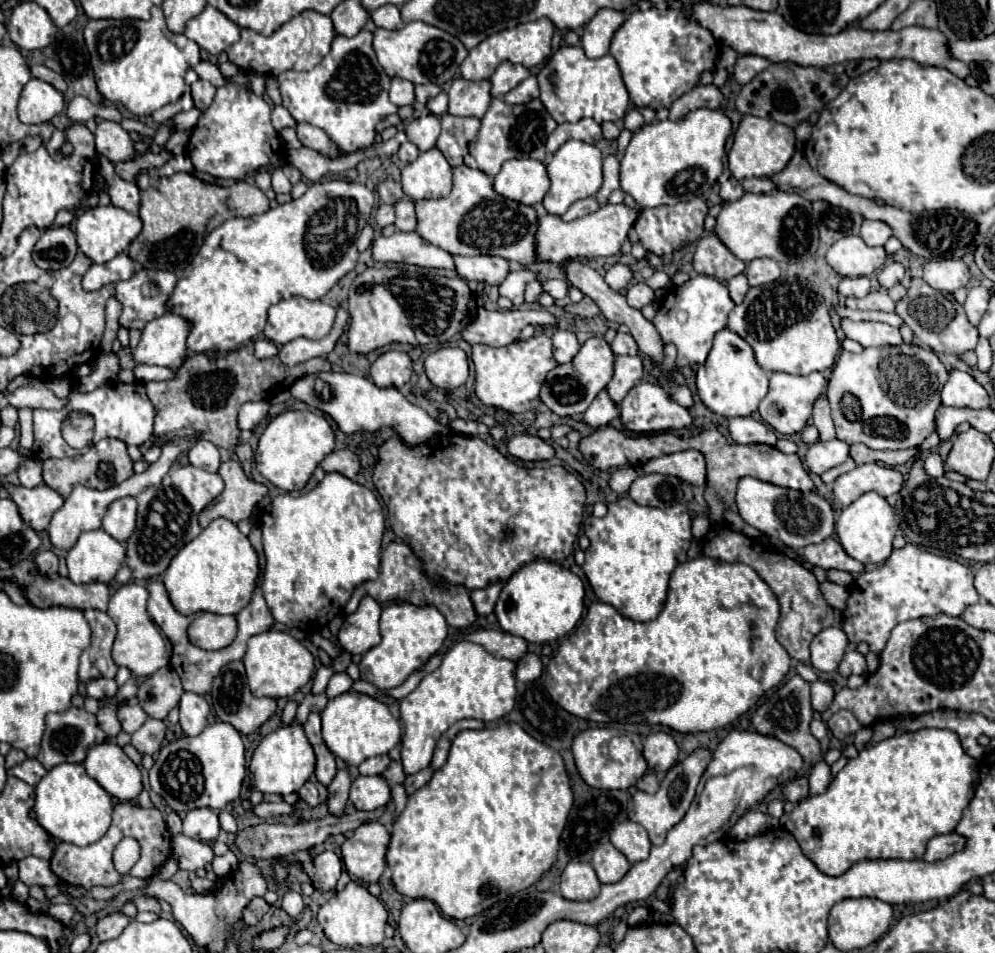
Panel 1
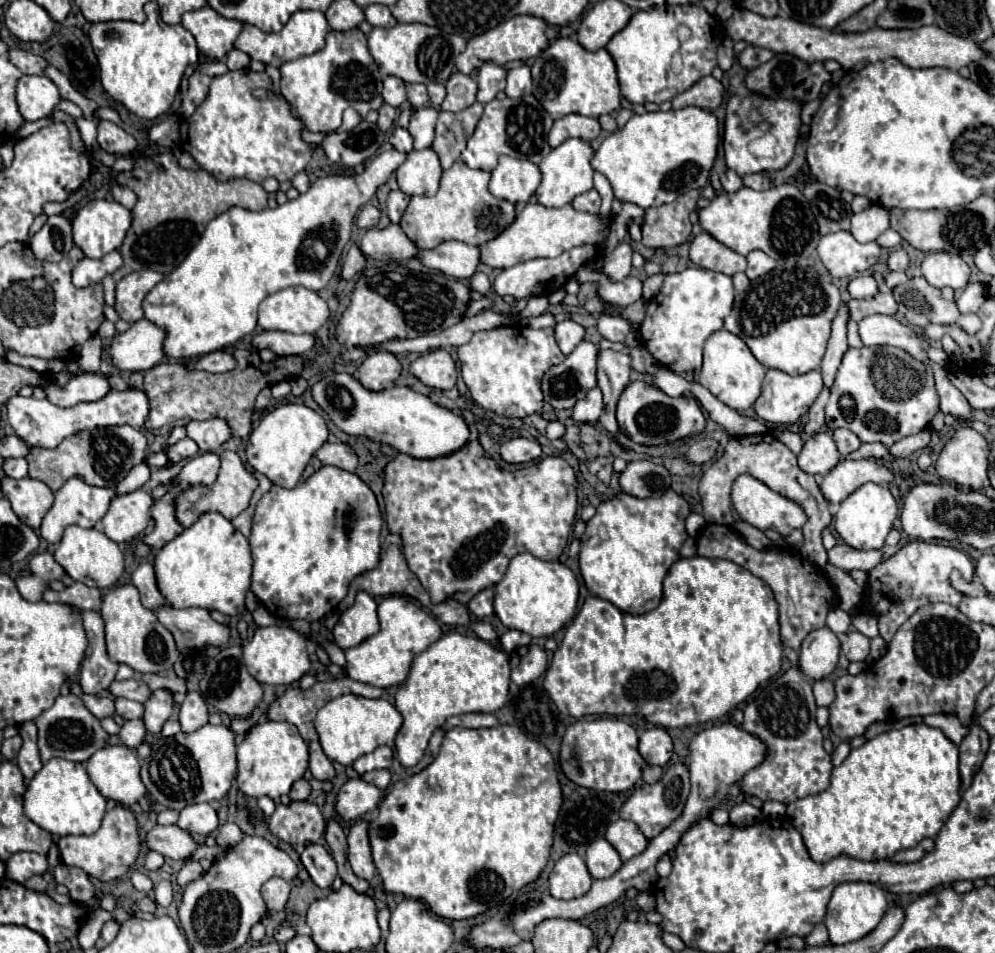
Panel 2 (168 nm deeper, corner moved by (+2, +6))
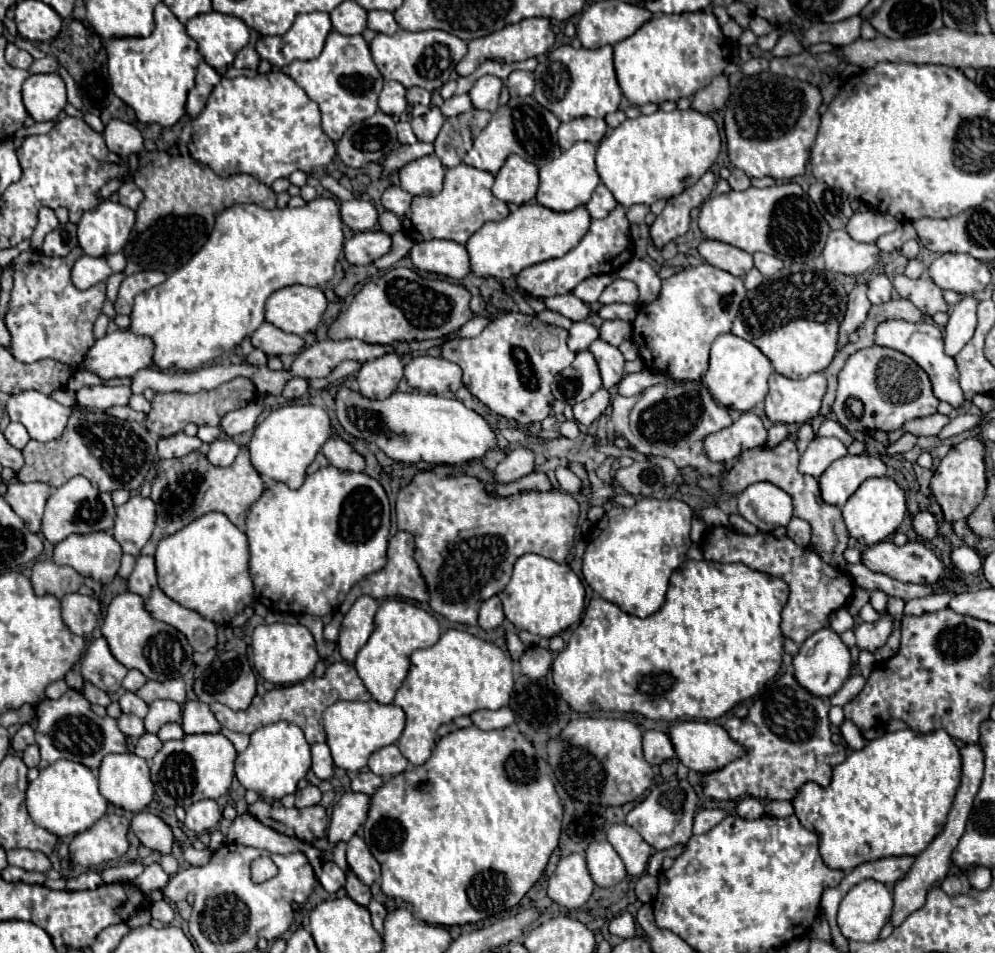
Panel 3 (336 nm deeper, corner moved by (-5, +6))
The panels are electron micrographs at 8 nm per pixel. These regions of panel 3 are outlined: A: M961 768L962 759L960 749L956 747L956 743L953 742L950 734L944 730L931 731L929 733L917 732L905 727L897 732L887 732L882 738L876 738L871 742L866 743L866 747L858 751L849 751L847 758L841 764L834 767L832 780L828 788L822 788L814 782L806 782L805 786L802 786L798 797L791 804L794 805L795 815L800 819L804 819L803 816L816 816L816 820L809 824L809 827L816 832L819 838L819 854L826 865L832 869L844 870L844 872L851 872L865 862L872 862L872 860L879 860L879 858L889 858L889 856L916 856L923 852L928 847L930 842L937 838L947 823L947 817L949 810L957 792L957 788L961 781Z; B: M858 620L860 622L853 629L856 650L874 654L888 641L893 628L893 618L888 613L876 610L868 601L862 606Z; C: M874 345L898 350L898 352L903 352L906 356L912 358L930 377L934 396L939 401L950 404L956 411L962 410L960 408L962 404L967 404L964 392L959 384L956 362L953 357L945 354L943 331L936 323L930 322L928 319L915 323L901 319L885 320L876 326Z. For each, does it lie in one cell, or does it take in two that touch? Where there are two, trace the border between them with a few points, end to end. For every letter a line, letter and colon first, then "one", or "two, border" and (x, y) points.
A: one
B: two, border (885, 613), (876, 621), (860, 621)
C: one

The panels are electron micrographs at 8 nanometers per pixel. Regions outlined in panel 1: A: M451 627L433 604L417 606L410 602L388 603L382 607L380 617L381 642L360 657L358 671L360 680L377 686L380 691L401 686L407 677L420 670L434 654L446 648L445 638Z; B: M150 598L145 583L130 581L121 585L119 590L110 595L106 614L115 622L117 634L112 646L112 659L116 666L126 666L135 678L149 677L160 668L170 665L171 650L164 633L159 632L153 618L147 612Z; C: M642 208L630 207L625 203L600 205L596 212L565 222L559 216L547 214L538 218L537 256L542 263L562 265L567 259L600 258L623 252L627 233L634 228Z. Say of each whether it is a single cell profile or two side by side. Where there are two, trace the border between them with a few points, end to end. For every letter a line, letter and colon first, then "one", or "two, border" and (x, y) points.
A: one
B: one
C: one

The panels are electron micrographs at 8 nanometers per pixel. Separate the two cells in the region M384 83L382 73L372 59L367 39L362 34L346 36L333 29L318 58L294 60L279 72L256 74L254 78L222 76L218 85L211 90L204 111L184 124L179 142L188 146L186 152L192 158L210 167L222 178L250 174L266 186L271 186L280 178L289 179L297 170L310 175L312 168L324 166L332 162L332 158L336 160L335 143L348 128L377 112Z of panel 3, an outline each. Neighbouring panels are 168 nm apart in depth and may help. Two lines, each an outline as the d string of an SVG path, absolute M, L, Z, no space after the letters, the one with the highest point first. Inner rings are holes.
M333 29L318 58L294 60L282 67L281 71L318 104L321 128L335 143L353 124L370 118L379 109L378 99L385 80L372 59L369 42L362 34L346 36Z
M271 71L268 74L256 74L254 78L248 76L236 76L235 78L225 78L221 77L220 82L215 86L214 90L211 90L209 98L207 98L206 107L204 111L197 117L187 121L182 128L182 135L179 137L180 144L184 142L188 146L186 152L191 155L192 158L198 160L205 166L210 167L214 170L215 174L222 178L229 178L229 176L236 174L250 174L254 176L260 182L266 184L266 186L271 186L274 181L280 178L289 179L290 175L297 170L305 172L307 174L312 174L310 170L316 168L316 166L324 166L328 162L332 162L332 158L336 160L337 150L335 147L335 142L326 136L321 128L321 114L318 104L312 101L311 98L308 98L308 94L282 71Z

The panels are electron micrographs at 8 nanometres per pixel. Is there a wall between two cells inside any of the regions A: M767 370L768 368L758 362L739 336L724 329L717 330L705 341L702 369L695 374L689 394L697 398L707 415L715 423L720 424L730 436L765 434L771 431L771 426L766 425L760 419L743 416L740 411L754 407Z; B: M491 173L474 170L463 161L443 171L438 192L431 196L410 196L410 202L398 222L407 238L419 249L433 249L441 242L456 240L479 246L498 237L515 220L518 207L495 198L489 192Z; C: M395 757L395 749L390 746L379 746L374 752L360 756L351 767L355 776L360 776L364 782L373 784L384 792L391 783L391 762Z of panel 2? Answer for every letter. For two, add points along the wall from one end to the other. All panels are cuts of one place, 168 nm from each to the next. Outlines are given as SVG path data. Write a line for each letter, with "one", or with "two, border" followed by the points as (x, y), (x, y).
A: two, border (695, 380), (706, 387), (721, 402), (739, 411)
B: one
C: two, border (388, 769), (377, 768), (359, 775)

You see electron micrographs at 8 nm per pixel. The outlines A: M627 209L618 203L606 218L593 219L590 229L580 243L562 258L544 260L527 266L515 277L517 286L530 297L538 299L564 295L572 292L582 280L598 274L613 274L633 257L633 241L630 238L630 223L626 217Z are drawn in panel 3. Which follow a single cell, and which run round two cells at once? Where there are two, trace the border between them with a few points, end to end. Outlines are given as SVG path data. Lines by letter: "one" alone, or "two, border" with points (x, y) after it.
A: one

